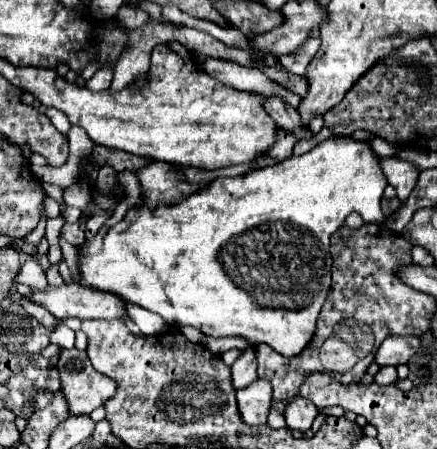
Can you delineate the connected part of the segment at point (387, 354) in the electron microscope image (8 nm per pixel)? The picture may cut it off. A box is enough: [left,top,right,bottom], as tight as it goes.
[375,337,421,365]

